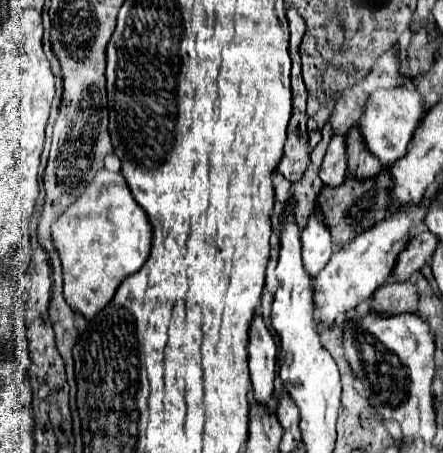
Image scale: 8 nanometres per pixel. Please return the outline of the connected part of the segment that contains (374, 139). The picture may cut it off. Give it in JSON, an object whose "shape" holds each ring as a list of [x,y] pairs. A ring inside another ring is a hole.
{"shape":[[[401,85],[393,89],[373,91],[365,103],[365,111],[359,117],[357,127],[363,137],[365,147],[369,149],[371,155],[375,155],[381,161],[381,167],[385,169],[397,159],[401,159],[401,155],[405,155],[409,139],[413,137],[413,131],[417,127],[417,121],[421,121],[421,117],[423,117],[421,95],[415,89]]]}

